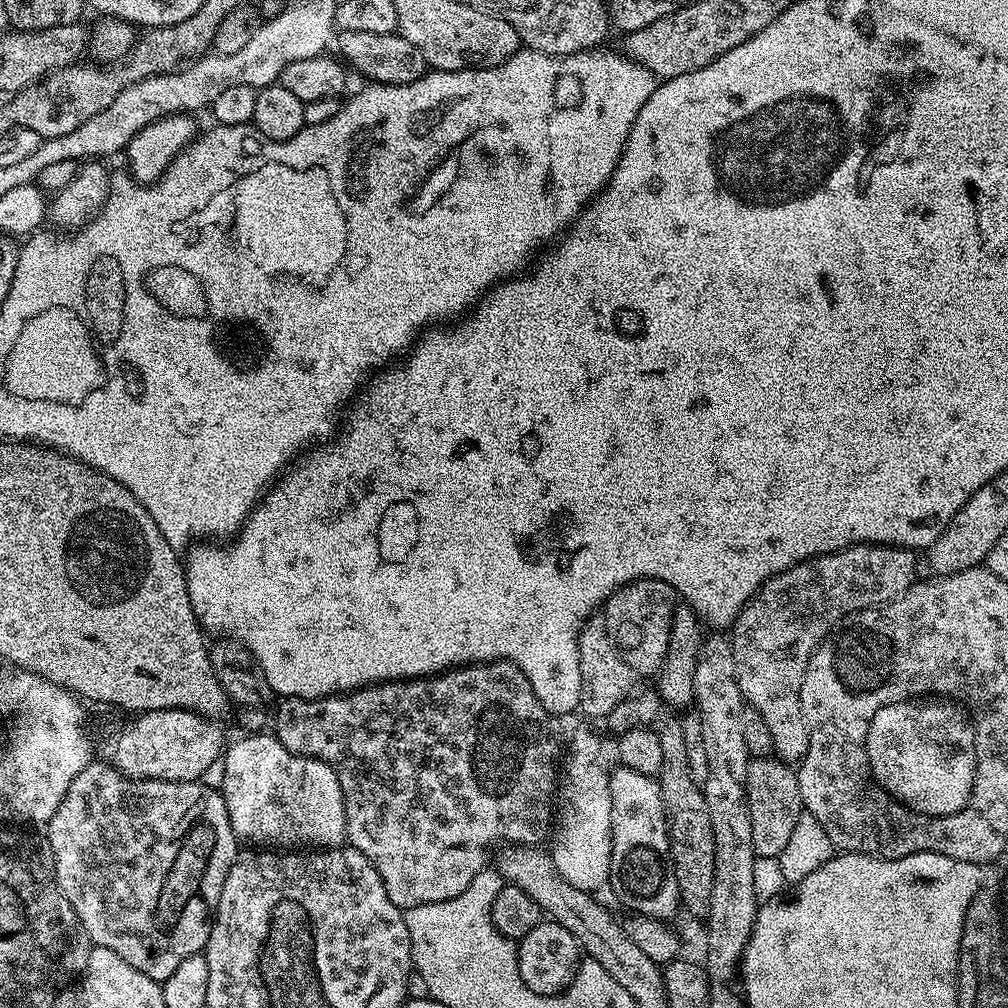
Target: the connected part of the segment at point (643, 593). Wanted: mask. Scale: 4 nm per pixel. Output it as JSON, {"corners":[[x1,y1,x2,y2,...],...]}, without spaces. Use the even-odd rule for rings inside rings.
{"corners":[[635,580,620,585,602,605,602,615,612,641,622,654,626,666,630,666,637,677,655,677,664,665,666,642,670,640,672,610,677,596,676,589,661,580]]}

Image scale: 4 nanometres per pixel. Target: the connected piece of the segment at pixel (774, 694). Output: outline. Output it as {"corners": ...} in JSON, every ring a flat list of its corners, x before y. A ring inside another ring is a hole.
{"corners":[[851,544,837,552,812,556,770,577,736,615,736,621,730,626,730,639,740,693,754,710,758,710,758,714,762,714,766,727,770,729,770,738,774,738,773,753,785,764,795,765,806,754,808,731,802,718,800,691,812,653,820,641,826,639,828,633,851,612,888,604,915,584,918,579,916,556,913,549,895,548,893,544]]}

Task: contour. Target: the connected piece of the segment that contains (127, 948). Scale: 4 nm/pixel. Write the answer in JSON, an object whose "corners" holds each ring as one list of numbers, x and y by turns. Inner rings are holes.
{"corners":[[96,758,85,766,82,774,74,778,74,782,70,782,70,790,66,790,66,798,62,798,58,810,46,822,46,835,54,854,58,886,62,894,66,894,70,906,74,906,74,914,78,914,86,934,92,939,95,947,114,950,114,954,130,962,134,970,142,970,146,978,157,982,170,978,170,974,174,974,174,969,186,958,203,953,212,929,209,902,222,898,222,886,226,882,226,874,230,874,230,866,238,855,238,841,230,826,230,814,226,810,224,793,220,788,211,788,209,784,200,780,132,780,122,775,107,759]]}

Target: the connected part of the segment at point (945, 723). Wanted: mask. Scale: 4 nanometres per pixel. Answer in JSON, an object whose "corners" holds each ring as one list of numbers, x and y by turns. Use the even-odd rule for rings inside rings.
{"corners":[[948,698,903,700,894,706,882,706,868,724,864,745,872,767,872,777,900,804,924,816,949,816,966,802,974,786,976,773,976,732,961,705]]}

